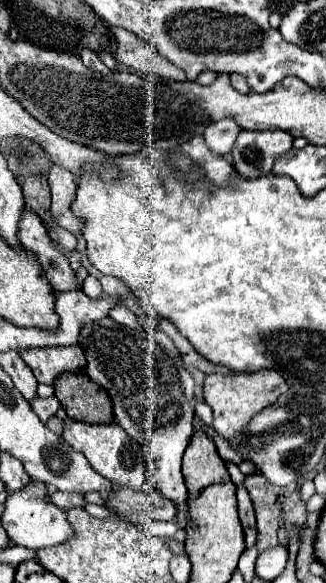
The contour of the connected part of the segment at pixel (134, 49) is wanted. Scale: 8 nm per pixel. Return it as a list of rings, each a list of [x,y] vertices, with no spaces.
[[[110,27],[112,35],[118,41],[118,51],[116,51],[116,59],[136,71],[142,73],[152,73],[164,79],[174,79],[174,81],[188,81],[186,73],[176,67],[174,63],[170,63],[166,57],[162,57],[158,53],[156,47],[148,45],[146,41],[138,39],[134,33],[126,31],[126,29],[118,29],[118,27]]]

